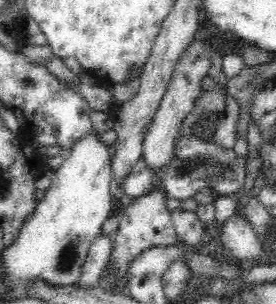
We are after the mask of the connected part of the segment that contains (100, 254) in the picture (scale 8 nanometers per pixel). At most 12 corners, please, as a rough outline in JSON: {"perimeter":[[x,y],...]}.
{"perimeter":[[109,235],[90,245],[73,286],[100,282],[112,251]]}

